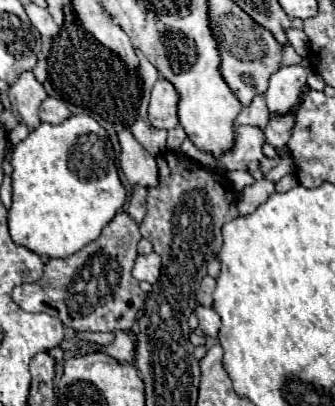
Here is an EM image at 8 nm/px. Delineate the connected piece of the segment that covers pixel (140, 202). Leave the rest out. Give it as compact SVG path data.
M133 187L133 193L131 193L131 199L129 199L129 207L127 207L127 213L133 221L141 223L143 217L145 217L145 197L147 197L147 189L145 187Z

